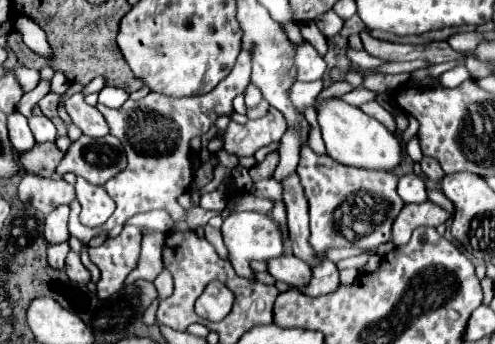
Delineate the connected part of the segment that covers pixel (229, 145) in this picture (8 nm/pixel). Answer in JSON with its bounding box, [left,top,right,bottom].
[224,107,288,155]

